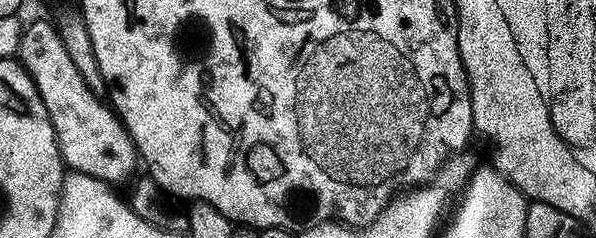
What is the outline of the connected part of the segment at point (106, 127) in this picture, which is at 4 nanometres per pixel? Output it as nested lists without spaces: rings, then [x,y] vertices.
[[[45,20],[28,23],[21,34],[17,58],[32,77],[47,108],[62,163],[74,173],[95,176],[112,186],[131,177],[139,164],[133,139],[116,113],[87,88],[59,36],[58,27]]]

